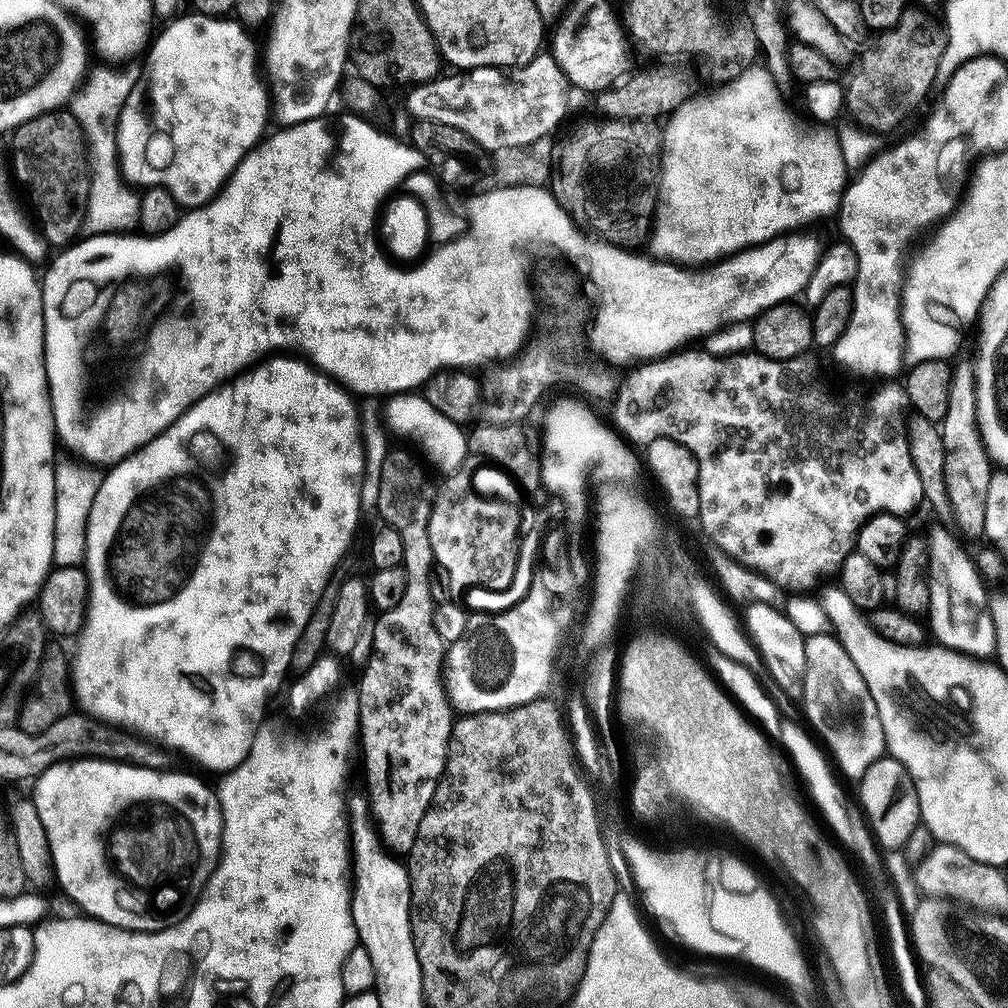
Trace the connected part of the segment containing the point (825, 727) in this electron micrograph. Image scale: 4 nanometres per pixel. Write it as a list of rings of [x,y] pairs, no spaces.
[[[821,634],[821,635],[815,635],[815,636],[810,636],[807,637],[807,639],[805,639],[805,654],[806,654],[806,666],[805,666],[805,675],[804,675],[804,679],[803,679],[803,704],[802,704],[802,708],[803,711],[806,712],[808,711],[808,716],[810,719],[812,719],[812,724],[814,727],[816,727],[816,732],[818,735],[821,736],[822,739],[825,740],[826,743],[828,743],[828,748],[827,751],[830,753],[831,759],[834,761],[835,764],[835,760],[836,759],[836,764],[838,767],[841,768],[842,771],[845,772],[846,775],[848,776],[852,776],[852,778],[859,778],[861,774],[863,774],[864,771],[866,771],[866,769],[869,768],[869,766],[871,766],[871,764],[873,764],[876,760],[879,760],[881,756],[885,755],[886,749],[884,747],[884,731],[882,730],[882,718],[878,718],[878,706],[874,706],[874,698],[872,698],[870,696],[870,690],[868,689],[868,687],[866,686],[866,678],[862,678],[862,674],[860,674],[858,672],[858,666],[856,666],[854,664],[854,662],[852,662],[850,660],[850,654],[846,654],[846,650],[844,649],[844,647],[842,647],[842,645],[840,644],[840,641],[836,639],[835,635],[832,634]]]

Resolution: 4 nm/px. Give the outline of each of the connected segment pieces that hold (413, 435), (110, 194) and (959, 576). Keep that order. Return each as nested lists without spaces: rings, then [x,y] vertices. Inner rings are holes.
[[[396,394],[385,404],[388,405],[385,406],[382,416],[386,421],[387,431],[393,437],[401,436],[402,439],[417,444],[424,451],[423,459],[429,465],[432,463],[438,471],[444,472],[443,474],[451,474],[459,470],[464,459],[470,455],[468,437],[461,425],[446,418],[446,414],[434,410],[434,406],[430,406],[430,402],[420,394]]]
[[[89,67],[70,101],[72,116],[82,130],[84,143],[88,145],[88,205],[85,208],[83,205],[82,208],[82,232],[85,237],[128,234],[140,222],[141,197],[132,193],[135,191],[121,176],[116,151],[116,127],[120,121],[122,106],[126,106],[126,98],[130,98],[134,80],[124,72],[115,72],[112,69],[115,67],[100,67],[104,68]]]
[[[951,527],[932,528],[926,535],[928,549],[928,589],[930,590],[930,606],[926,620],[932,623],[930,632],[936,635],[935,643],[942,648],[953,648],[955,652],[964,652],[967,656],[977,658],[992,658],[996,656],[996,631],[994,618],[990,607],[990,592],[984,589],[982,573],[977,563],[968,558],[968,552],[963,548],[961,537]]]

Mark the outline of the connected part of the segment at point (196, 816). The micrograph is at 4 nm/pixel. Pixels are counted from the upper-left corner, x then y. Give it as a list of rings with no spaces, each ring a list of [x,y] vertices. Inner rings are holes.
[[[74,760],[55,764],[35,777],[36,796],[34,803],[38,818],[42,818],[44,833],[48,839],[48,848],[52,854],[53,867],[56,869],[56,880],[64,886],[65,894],[77,904],[81,913],[91,919],[115,924],[118,928],[129,928],[132,932],[158,932],[162,928],[175,924],[191,909],[200,898],[204,883],[220,862],[220,839],[224,829],[224,819],[220,813],[220,798],[208,784],[203,784],[196,776],[188,772],[165,770],[155,772],[152,768],[135,768],[133,764],[115,764],[112,760]]]

